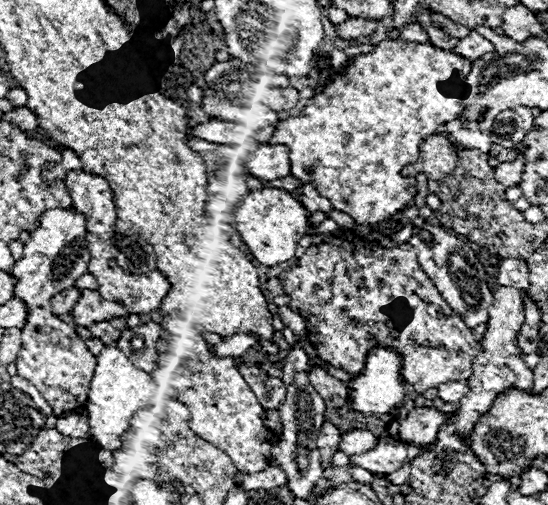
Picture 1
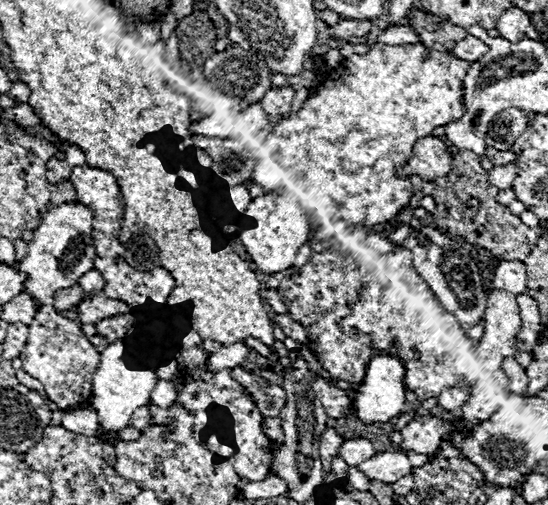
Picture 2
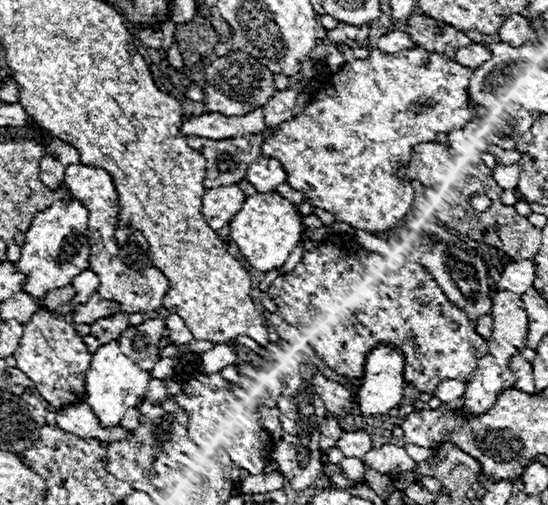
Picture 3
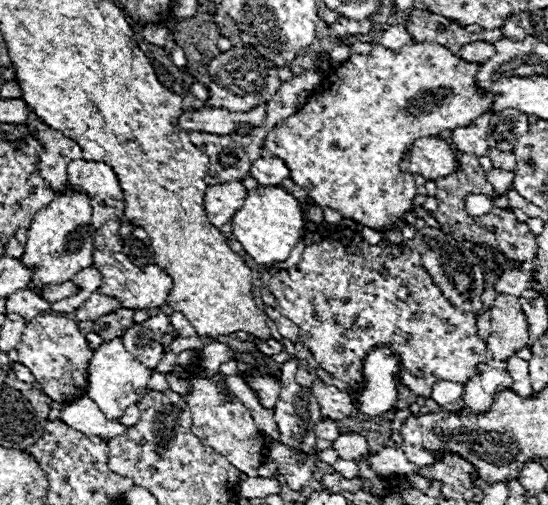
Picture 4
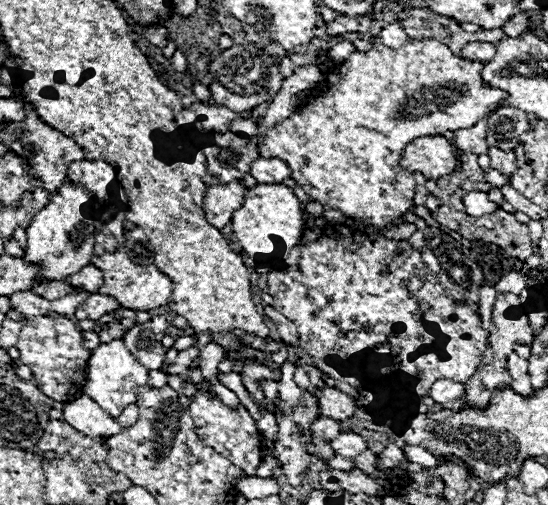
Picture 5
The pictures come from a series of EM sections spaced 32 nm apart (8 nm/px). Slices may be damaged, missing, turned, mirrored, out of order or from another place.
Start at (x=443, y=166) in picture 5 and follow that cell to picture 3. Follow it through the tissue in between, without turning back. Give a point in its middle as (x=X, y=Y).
(x=431, y=164)

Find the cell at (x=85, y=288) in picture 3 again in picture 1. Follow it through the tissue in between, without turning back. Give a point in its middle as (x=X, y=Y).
(x=87, y=282)

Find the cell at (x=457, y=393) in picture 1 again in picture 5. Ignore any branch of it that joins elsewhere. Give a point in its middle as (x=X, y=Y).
(x=443, y=391)

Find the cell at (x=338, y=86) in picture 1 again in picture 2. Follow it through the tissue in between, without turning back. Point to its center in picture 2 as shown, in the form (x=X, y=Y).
(x=344, y=147)

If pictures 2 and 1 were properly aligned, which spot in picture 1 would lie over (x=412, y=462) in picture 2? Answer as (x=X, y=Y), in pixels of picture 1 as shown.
(x=411, y=453)

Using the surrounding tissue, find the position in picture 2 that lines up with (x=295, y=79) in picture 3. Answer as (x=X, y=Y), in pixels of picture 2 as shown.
(x=295, y=73)

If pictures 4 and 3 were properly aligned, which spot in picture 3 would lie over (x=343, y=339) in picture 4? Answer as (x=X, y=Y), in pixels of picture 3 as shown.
(x=345, y=335)

